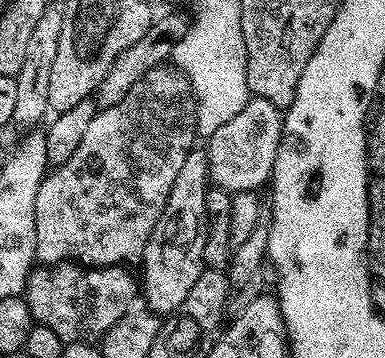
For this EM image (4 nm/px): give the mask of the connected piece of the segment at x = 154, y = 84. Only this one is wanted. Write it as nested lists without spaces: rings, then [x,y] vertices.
[[[163,64],[144,72],[144,76],[140,76],[140,80],[136,80],[136,84],[132,84],[132,88],[128,88],[128,96],[124,96],[124,100],[120,100],[120,104],[101,107],[98,115],[92,120],[92,124],[88,124],[84,140],[80,140],[80,148],[76,148],[76,152],[72,152],[72,156],[64,164],[53,167],[42,179],[40,192],[36,192],[35,259],[42,264],[69,262],[71,264],[81,264],[86,268],[120,266],[131,264],[130,262],[137,263],[141,259],[144,248],[168,204],[172,184],[176,184],[176,175],[180,173],[180,167],[184,165],[184,159],[188,157],[190,150],[195,149],[196,139],[198,138],[197,107],[192,84],[186,79],[186,75],[181,70],[170,64]]]

